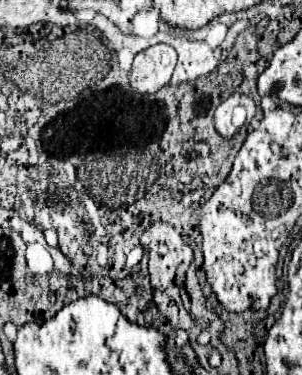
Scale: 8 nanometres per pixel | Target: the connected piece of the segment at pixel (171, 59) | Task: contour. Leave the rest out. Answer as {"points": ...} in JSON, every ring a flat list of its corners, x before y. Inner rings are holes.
{"points":[[153,45,135,55,129,69,131,89,137,93,157,93,171,79,177,63,177,53,169,45]]}

